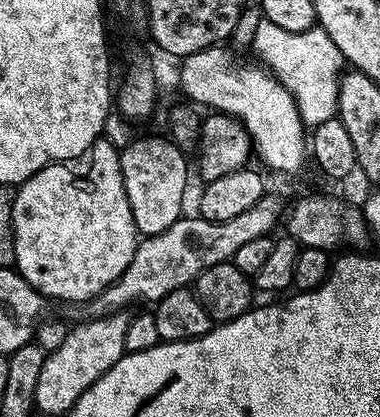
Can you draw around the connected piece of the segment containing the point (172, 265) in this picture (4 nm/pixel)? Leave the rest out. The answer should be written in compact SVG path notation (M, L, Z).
M264 195L256 203L252 203L252 207L248 207L248 211L244 211L241 215L235 215L233 219L209 221L197 215L191 215L191 217L182 215L167 230L159 234L143 236L132 255L132 263L128 263L128 267L124 272L93 301L79 301L71 304L69 306L70 313L75 317L75 322L81 323L91 321L94 317L104 317L108 313L125 310L127 308L125 305L134 305L137 301L157 303L160 299L164 299L164 295L168 295L177 289L187 288L199 275L204 271L208 271L208 267L216 267L216 263L224 263L233 259L236 251L240 251L240 247L244 247L244 243L249 243L251 239L271 236L275 232L273 229L277 225L279 228L280 218L283 213L284 204L282 205L280 198Z

